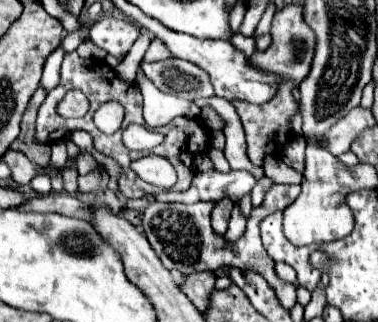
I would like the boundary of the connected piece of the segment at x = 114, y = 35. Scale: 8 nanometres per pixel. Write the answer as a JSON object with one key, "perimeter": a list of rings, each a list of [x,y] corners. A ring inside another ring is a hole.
{"perimeter":[[[105,17],[93,23],[89,29],[89,39],[109,55],[123,59],[129,53],[131,45],[137,41],[139,33],[139,27],[129,21]]]}

